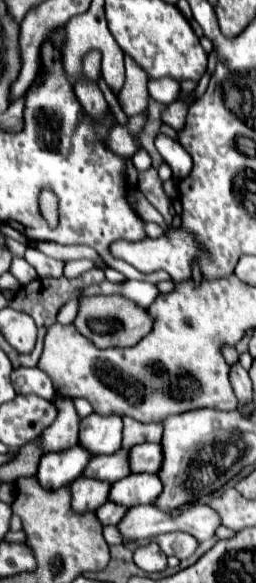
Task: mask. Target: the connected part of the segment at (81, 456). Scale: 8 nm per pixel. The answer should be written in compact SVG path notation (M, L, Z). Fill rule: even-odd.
M75 445L67 451L51 451L41 457L37 479L45 489L65 487L85 471L89 459L91 453L81 445Z

